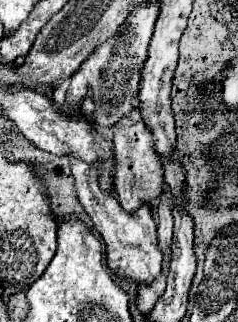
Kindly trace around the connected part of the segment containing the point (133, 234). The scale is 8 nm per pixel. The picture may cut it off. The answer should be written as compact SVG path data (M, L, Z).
M70 158L72 164L72 176L76 180L76 194L80 204L84 206L86 214L94 222L94 228L102 236L106 244L106 256L108 256L108 266L118 278L128 278L130 282L136 284L150 284L154 278L160 276L160 266L162 266L162 250L158 246L158 236L156 236L156 222L152 220L150 208L142 206L136 214L128 214L122 210L116 194L104 196L100 186L98 186L98 164L86 164L76 158Z

